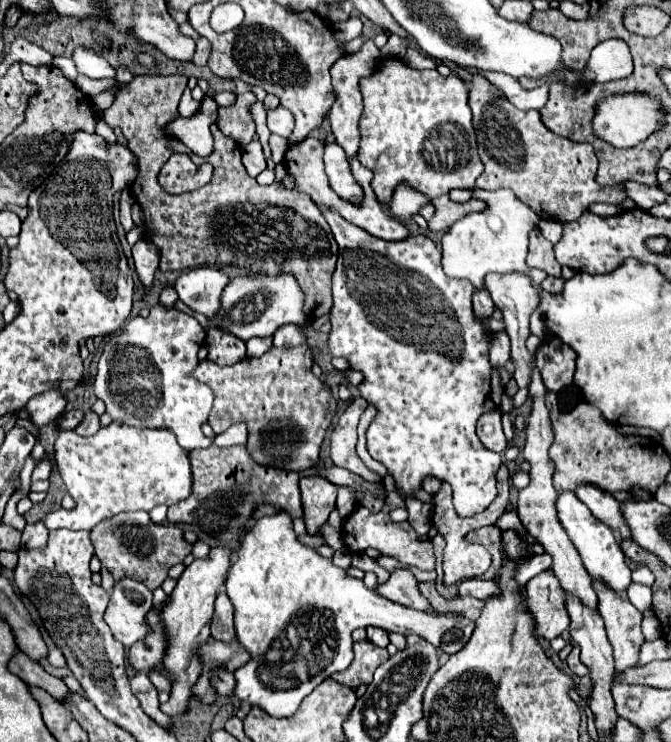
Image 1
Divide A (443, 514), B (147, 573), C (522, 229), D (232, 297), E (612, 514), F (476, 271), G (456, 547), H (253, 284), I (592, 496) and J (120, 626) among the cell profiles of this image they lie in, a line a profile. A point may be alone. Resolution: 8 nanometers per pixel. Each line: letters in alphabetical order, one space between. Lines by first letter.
A G
B
C F
D H
E I
J

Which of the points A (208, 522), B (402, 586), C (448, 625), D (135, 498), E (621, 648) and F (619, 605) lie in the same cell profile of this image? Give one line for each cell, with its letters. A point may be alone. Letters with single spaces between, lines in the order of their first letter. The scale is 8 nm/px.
A
B
C
D
E F

